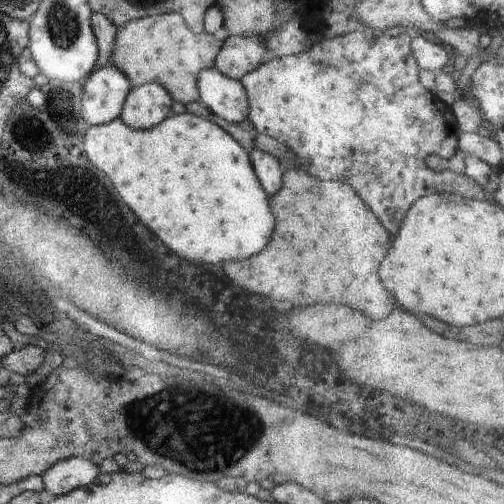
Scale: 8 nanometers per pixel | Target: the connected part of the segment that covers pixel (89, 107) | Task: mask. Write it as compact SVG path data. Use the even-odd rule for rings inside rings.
M112 64L95 68L84 80L81 98L84 120L103 125L120 119L122 107L132 88L125 74Z

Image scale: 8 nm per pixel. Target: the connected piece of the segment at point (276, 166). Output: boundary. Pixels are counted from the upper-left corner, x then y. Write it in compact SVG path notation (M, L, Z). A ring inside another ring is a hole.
M250 149L249 155L254 172L268 196L274 196L282 188L282 172L280 161L270 153L260 149Z

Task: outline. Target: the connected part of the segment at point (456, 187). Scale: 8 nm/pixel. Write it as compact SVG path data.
M364 26L350 34L322 39L314 43L308 52L298 56L268 56L256 70L245 74L240 82L248 95L248 119L257 132L280 140L296 154L302 170L310 174L316 172L312 176L350 184L366 206L378 216L382 226L394 236L408 208L420 196L450 192L479 201L486 198L485 188L468 175L451 169L432 172L426 166L426 158L430 154L446 160L454 156L460 130L451 107L420 84L419 70L412 54L411 38L404 27L381 31Z

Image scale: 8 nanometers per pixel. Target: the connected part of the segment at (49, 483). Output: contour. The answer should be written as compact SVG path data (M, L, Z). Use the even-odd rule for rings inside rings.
M82 457L55 462L41 476L43 488L54 496L88 486L100 474L99 466Z

